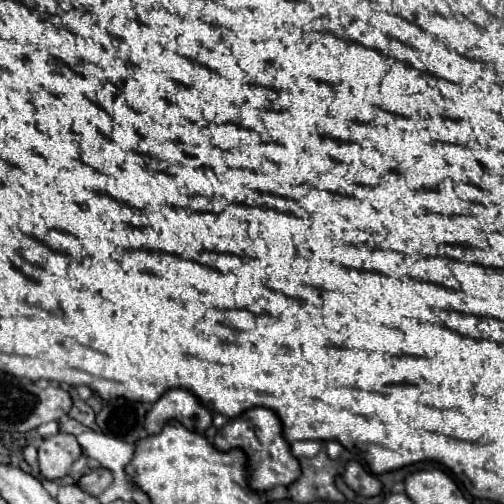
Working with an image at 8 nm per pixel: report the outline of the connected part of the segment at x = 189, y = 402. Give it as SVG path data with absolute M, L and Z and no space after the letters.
M174 388L154 402L152 410L146 414L144 428L148 434L158 434L168 420L178 420L188 430L204 434L212 424L212 414L200 400L196 400L196 396L192 396L192 392Z

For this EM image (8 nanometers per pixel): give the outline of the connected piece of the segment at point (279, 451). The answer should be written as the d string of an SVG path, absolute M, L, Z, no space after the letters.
M250 408L248 412L240 414L234 420L228 420L228 424L224 428L220 428L222 432L216 434L214 438L214 446L218 450L230 450L230 448L242 448L248 456L248 482L254 490L258 492L268 492L274 486L288 486L292 484L298 476L300 476L300 464L298 460L292 456L288 442L282 436L282 424L280 418L276 416L276 412L272 412L270 408Z

